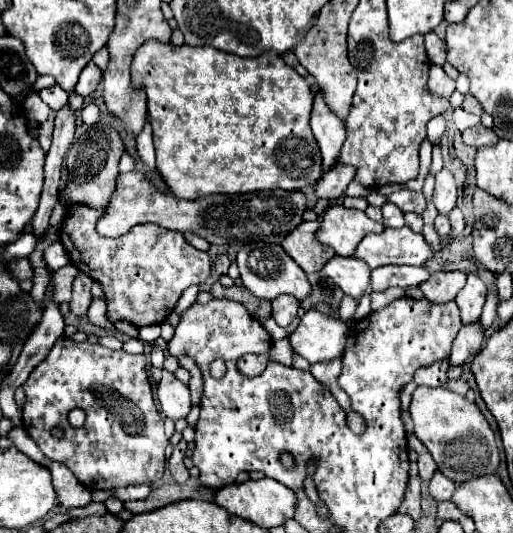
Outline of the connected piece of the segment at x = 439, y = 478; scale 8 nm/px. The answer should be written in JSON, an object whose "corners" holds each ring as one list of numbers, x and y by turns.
{"corners":[[437,471,433,475,433,479,429,481,429,493,431,493,431,497,435,501,449,501,453,491,455,491,455,487,457,485,453,481,449,481,441,471]]}

